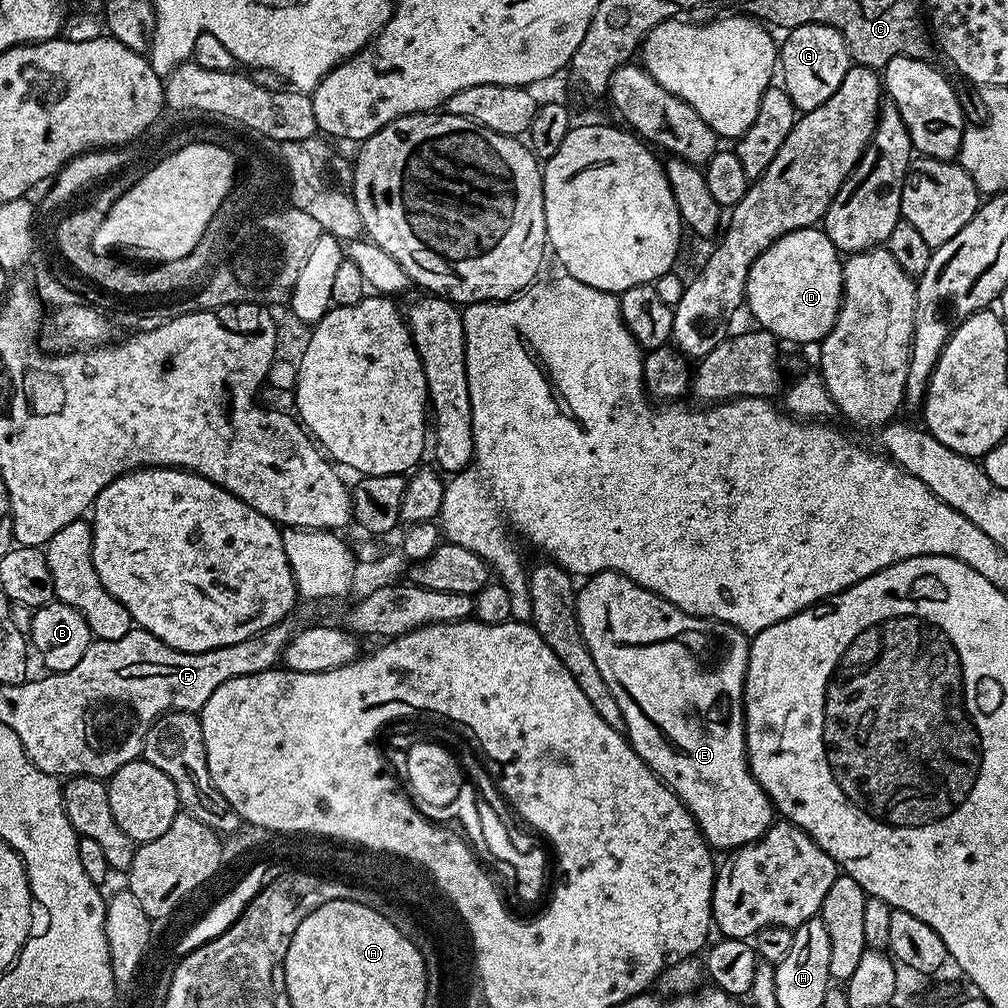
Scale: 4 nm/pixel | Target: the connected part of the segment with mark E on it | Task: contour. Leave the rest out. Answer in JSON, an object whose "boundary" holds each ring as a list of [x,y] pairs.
{"boundary":[[[599,572],[596,576],[587,577],[583,584],[576,593],[576,617],[580,623],[580,633],[588,643],[588,649],[596,660],[598,670],[602,670],[602,678],[606,678],[606,686],[610,686],[610,694],[614,694],[618,702],[618,710],[622,710],[626,718],[628,743],[688,807],[688,813],[696,819],[701,834],[713,849],[735,850],[744,844],[754,843],[774,823],[774,809],[771,798],[764,793],[762,786],[758,786],[758,782],[748,770],[748,751],[744,733],[744,679],[748,665],[749,637],[720,620],[705,620],[702,616],[686,614],[678,606],[663,600],[658,594],[638,586],[623,572]]]}

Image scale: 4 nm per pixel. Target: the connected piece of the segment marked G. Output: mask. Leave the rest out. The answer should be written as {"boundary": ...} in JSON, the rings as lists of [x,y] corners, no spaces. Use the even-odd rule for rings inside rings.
{"boundary":[[[803,24],[791,29],[778,48],[778,72],[784,75],[782,87],[797,113],[803,114],[822,106],[846,78],[850,67],[848,47],[838,30],[825,24]]]}

